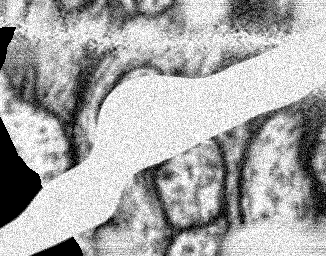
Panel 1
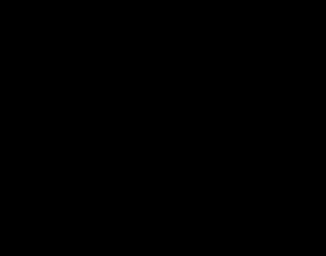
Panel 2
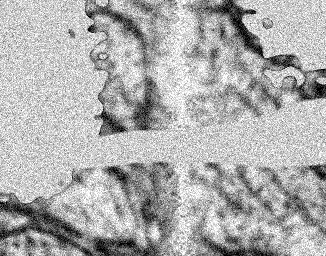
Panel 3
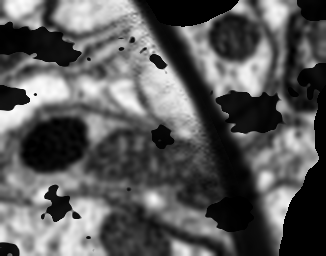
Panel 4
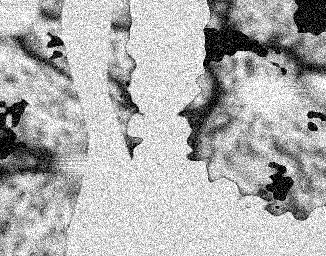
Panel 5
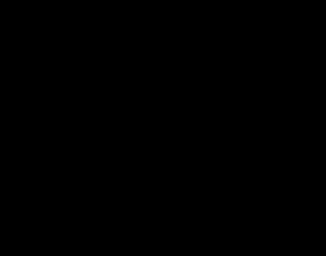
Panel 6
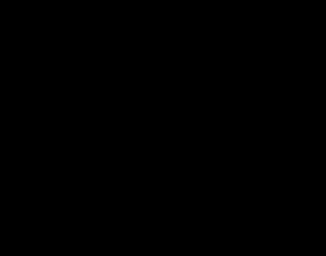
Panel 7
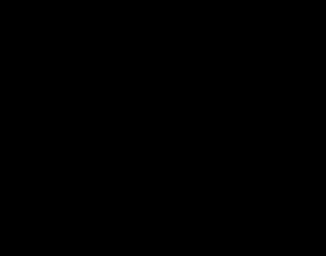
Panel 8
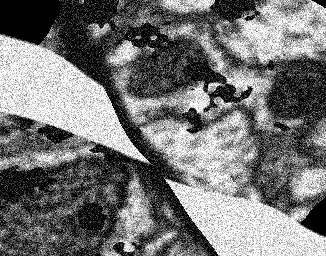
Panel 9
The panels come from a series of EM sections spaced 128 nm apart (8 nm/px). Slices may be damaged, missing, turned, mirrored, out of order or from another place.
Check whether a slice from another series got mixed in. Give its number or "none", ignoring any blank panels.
4

